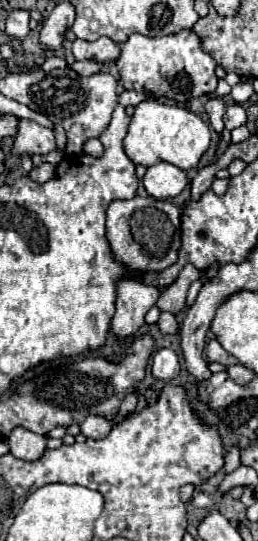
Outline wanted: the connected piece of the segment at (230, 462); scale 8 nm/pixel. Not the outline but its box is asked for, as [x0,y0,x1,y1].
[224,444,240,474]

